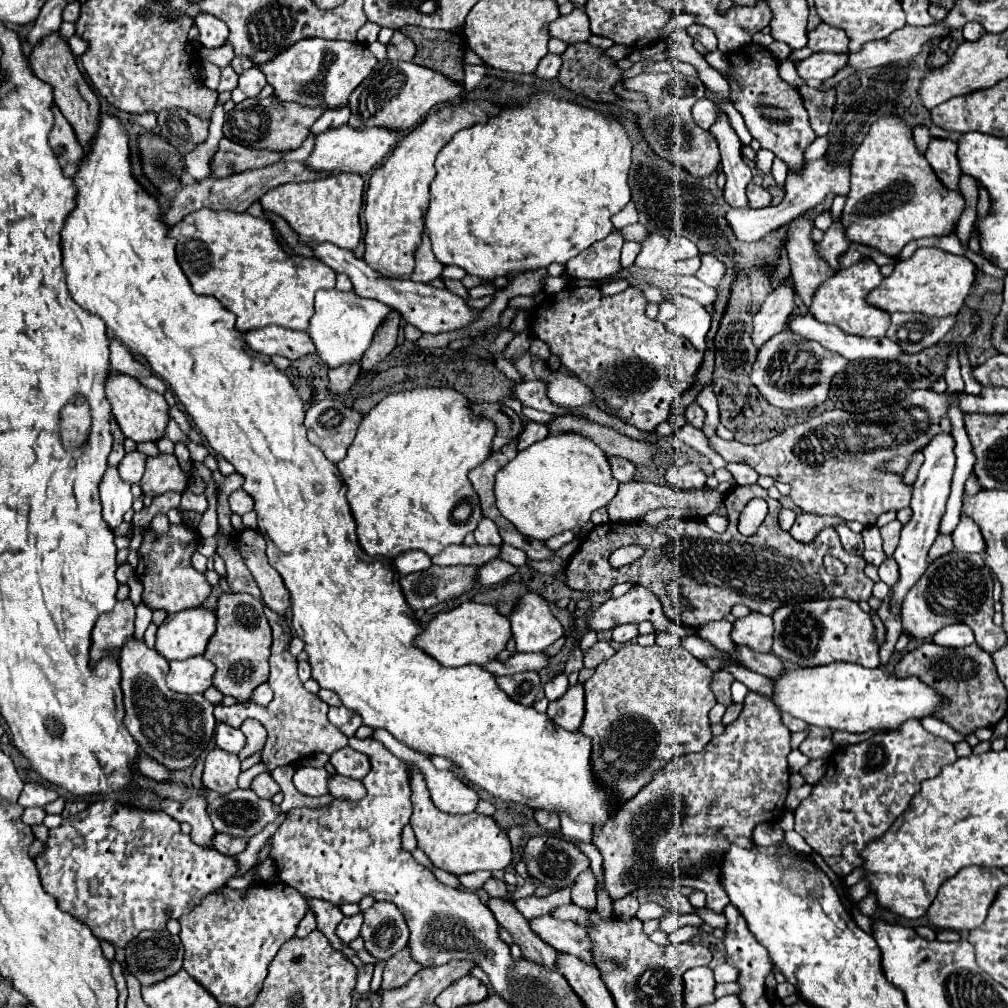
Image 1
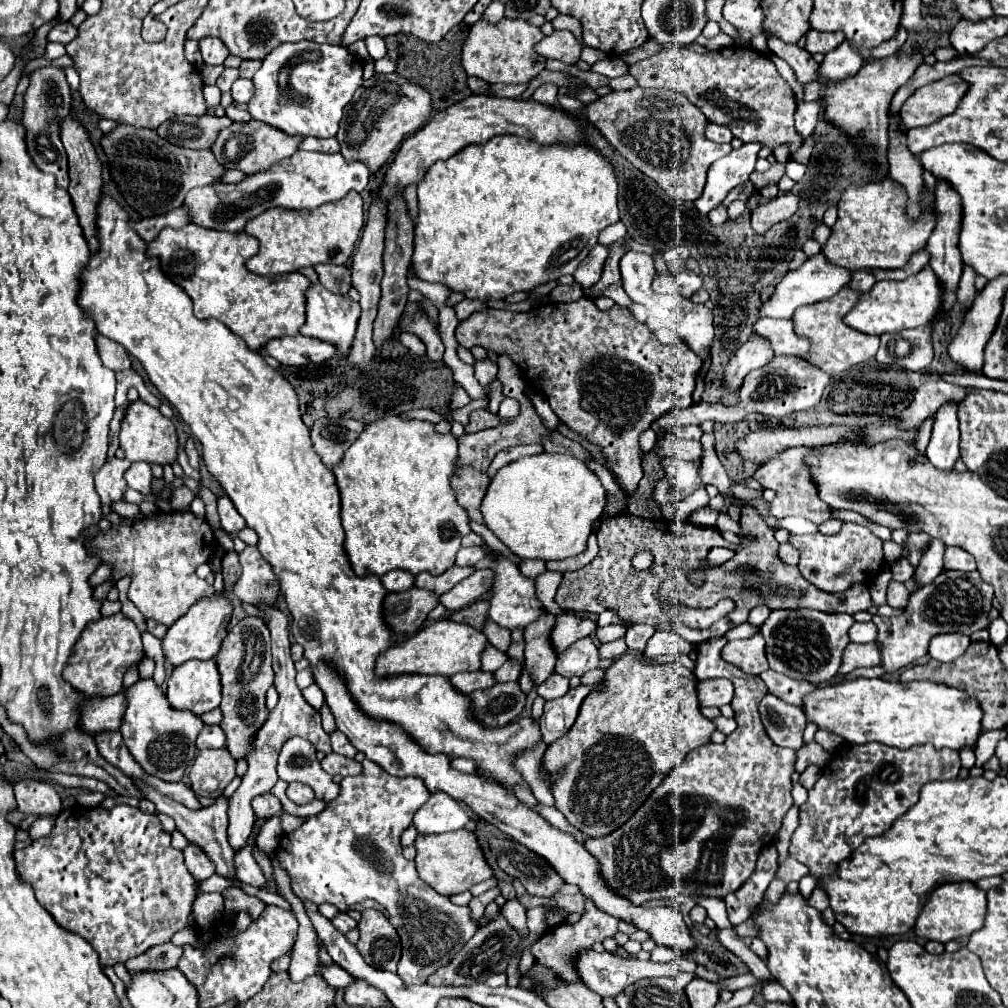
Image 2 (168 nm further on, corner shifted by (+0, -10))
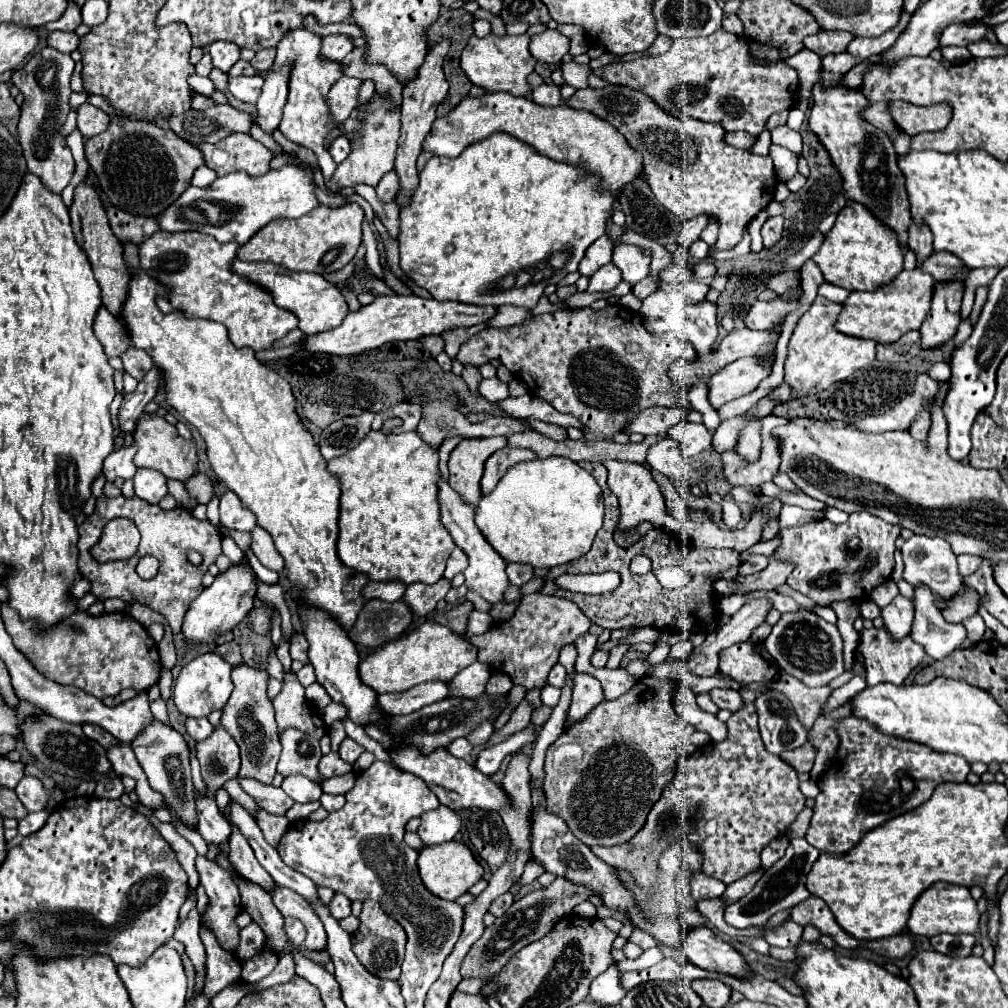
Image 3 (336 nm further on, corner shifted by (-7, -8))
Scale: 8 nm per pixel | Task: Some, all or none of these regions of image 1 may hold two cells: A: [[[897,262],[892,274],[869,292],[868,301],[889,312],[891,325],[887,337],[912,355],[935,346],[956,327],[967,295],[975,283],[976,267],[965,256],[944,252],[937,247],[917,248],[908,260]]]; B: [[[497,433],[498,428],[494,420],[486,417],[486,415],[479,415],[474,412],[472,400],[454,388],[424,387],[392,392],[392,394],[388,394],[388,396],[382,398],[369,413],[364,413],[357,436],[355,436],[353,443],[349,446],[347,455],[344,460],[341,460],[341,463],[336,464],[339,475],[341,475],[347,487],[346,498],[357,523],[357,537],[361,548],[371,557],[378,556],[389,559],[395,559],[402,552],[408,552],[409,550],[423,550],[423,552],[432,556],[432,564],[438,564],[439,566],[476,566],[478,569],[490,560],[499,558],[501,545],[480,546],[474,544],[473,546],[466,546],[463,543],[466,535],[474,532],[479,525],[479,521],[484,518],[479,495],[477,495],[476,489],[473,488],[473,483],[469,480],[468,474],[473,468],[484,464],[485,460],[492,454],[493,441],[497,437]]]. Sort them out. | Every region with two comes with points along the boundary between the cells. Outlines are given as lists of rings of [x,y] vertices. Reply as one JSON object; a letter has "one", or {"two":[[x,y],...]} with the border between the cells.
{"A":{"two":[[890,314],[895,311],[920,311],[929,315],[941,316],[953,313],[958,315]]},"B":{"two":[[462,543],[446,545],[432,556]]}}

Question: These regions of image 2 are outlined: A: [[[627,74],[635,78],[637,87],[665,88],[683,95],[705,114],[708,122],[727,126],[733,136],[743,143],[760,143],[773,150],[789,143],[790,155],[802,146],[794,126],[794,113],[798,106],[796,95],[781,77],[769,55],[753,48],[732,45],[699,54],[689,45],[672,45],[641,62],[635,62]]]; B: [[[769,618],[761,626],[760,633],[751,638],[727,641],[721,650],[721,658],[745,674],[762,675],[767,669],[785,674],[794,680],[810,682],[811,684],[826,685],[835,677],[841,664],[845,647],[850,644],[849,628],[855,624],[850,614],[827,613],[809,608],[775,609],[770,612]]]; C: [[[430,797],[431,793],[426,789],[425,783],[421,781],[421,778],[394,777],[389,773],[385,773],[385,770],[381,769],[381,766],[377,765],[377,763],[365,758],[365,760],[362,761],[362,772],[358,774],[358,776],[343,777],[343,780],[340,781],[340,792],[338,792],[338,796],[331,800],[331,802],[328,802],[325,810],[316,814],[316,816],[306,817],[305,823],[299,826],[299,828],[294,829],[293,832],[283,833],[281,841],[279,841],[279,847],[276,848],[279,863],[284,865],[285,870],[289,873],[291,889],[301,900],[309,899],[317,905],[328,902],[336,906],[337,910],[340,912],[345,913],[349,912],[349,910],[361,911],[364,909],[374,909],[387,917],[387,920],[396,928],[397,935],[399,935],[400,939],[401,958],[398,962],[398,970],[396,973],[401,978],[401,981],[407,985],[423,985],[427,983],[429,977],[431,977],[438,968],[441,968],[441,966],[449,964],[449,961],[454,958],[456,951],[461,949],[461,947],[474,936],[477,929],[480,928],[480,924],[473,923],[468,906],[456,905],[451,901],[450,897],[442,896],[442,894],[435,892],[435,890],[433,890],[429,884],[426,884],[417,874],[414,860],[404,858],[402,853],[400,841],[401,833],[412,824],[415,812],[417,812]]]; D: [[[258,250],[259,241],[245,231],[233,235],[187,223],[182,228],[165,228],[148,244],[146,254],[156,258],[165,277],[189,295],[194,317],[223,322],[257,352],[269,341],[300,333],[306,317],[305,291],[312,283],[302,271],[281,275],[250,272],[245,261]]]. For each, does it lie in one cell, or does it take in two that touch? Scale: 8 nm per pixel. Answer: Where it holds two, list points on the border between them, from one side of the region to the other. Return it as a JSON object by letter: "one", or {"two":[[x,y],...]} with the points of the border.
{"A":"one","B":{"two":[[760,633],[764,640],[764,653],[769,668]]},"C":"one","D":"one"}

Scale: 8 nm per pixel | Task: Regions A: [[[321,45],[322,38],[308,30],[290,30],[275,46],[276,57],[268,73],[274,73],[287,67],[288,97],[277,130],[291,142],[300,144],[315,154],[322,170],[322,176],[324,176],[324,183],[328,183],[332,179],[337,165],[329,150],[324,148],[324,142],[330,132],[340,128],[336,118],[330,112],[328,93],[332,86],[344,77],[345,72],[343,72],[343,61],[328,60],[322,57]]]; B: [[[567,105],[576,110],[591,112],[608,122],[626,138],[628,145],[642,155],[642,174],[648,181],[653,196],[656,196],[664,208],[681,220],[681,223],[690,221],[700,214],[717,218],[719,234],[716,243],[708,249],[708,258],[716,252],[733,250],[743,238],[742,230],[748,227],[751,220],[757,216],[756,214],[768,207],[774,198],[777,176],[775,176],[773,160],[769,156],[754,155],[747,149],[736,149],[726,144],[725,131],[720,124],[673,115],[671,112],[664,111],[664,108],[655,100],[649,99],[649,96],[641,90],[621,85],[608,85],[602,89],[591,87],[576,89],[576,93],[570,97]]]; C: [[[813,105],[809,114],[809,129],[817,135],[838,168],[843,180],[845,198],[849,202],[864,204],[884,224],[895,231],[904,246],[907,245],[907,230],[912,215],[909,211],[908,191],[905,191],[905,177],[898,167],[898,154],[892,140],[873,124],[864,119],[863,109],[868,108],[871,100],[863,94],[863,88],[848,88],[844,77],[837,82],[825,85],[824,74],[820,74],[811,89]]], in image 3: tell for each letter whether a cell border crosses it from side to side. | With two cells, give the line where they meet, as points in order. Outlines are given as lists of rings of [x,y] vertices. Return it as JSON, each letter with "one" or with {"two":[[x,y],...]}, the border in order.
{"A":"one","B":"one","C":"one"}

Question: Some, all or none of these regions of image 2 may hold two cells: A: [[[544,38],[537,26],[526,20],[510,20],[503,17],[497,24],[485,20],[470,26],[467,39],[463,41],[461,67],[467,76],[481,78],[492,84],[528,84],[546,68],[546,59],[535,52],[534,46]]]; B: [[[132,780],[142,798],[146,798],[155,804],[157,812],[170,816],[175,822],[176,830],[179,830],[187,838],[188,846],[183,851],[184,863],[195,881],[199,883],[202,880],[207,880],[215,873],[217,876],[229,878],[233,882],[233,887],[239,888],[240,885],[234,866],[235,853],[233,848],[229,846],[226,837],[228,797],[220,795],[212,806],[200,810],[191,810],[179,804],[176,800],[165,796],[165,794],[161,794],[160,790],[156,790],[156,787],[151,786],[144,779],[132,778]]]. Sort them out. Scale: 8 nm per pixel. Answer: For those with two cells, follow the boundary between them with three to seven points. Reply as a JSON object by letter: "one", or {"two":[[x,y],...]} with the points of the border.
{"A":"one","B":{"two":[[188,845],[194,844],[204,854],[213,865],[214,872]]}}

